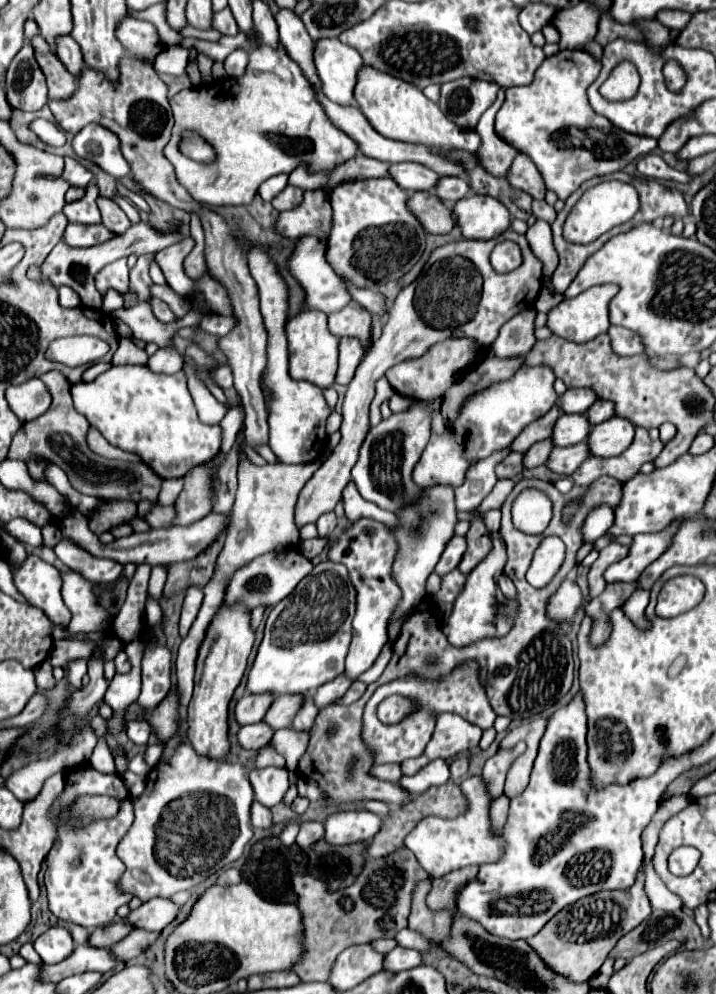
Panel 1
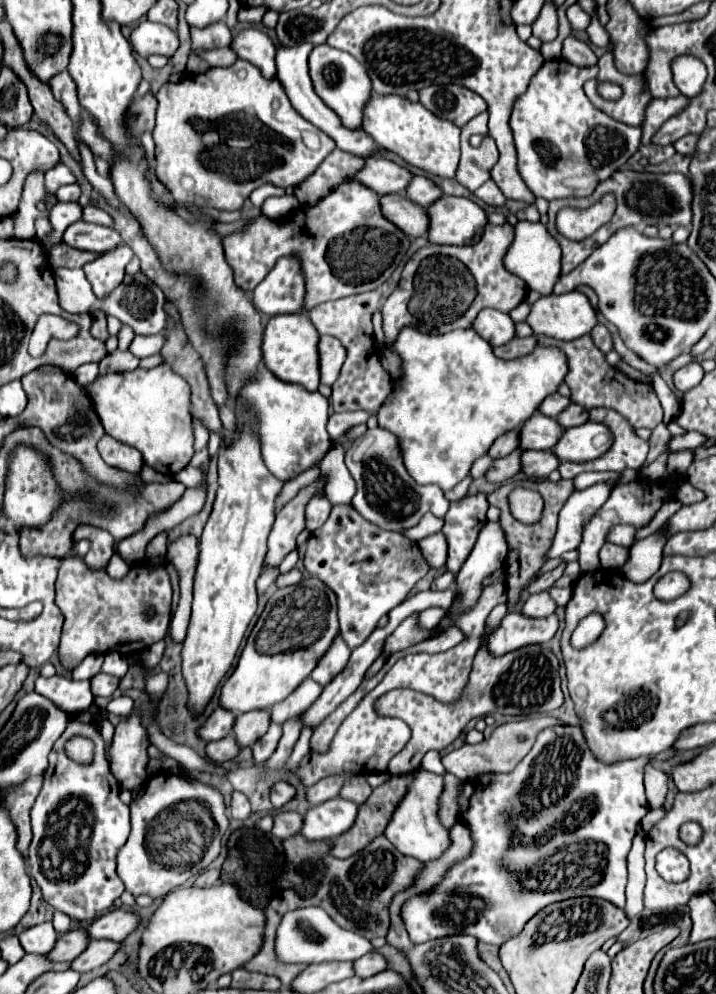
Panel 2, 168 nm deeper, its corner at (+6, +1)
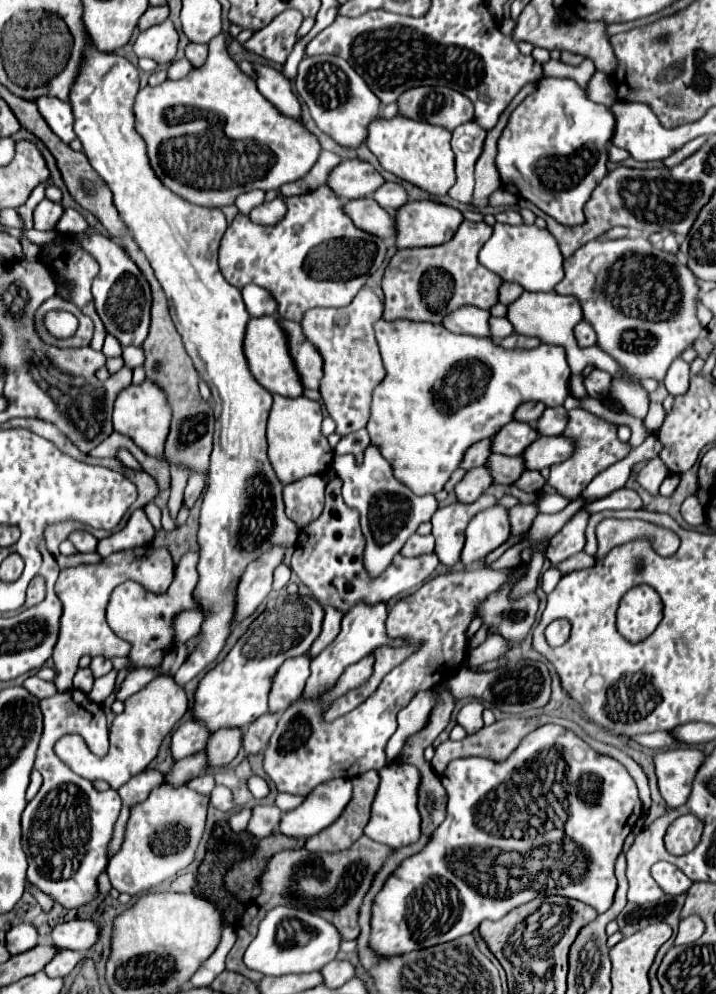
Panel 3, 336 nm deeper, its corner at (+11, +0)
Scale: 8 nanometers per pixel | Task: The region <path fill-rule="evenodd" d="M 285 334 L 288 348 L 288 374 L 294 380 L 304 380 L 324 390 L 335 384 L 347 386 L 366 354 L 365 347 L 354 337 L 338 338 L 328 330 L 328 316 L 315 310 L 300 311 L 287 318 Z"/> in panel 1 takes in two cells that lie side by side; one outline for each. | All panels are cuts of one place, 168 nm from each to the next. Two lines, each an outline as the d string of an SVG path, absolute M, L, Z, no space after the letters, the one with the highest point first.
M315 310L300 311L287 318L285 334L288 348L288 374L294 380L304 380L324 390L335 385L339 338L328 330L328 316Z
M354 337L339 338L335 384L349 385L365 354L365 347L359 340Z

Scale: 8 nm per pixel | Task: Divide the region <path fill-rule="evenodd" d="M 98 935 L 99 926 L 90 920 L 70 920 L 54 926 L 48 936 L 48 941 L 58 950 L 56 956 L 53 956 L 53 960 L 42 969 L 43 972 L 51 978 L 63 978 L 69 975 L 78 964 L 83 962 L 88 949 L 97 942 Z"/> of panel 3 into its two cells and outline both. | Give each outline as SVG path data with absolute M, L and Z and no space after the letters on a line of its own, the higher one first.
M70 920L54 926L48 941L58 950L86 954L97 942L99 926L90 920Z
M57 950L56 956L53 956L53 960L49 961L42 970L48 977L63 978L83 962L83 958L85 955L78 951Z

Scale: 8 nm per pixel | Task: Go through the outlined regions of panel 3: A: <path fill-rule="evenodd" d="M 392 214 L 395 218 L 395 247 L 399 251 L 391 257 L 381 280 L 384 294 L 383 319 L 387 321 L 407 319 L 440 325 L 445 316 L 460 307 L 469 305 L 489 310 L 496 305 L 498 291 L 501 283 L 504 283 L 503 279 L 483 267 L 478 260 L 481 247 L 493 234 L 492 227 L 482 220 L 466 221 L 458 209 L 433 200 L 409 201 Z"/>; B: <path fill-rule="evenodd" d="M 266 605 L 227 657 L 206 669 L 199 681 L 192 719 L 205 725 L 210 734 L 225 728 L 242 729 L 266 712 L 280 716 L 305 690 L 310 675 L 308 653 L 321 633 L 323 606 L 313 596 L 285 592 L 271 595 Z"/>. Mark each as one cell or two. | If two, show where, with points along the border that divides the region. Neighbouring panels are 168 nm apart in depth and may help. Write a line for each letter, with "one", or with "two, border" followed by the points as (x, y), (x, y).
A: two, border (464, 220), (443, 243), (398, 249)
B: two, border (307, 655), (287, 658), (274, 672), (267, 695), (268, 711)

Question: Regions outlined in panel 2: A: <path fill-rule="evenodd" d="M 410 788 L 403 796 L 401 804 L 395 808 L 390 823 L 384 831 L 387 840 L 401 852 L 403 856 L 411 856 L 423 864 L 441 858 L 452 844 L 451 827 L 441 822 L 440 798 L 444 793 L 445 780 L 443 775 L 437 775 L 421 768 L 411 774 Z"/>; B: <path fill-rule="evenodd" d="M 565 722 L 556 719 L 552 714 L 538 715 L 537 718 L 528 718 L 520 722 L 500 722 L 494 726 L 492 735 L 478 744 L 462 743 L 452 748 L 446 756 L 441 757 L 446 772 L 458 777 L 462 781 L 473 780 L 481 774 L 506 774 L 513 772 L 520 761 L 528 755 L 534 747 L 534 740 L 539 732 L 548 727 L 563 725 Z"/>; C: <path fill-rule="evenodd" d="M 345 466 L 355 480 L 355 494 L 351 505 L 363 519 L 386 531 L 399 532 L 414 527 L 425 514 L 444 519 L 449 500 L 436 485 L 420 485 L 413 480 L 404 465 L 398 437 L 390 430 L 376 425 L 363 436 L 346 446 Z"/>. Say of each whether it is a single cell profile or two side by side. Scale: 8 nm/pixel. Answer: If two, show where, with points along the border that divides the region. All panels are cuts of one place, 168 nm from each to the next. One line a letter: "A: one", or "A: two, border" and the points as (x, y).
A: one
B: one
C: one

